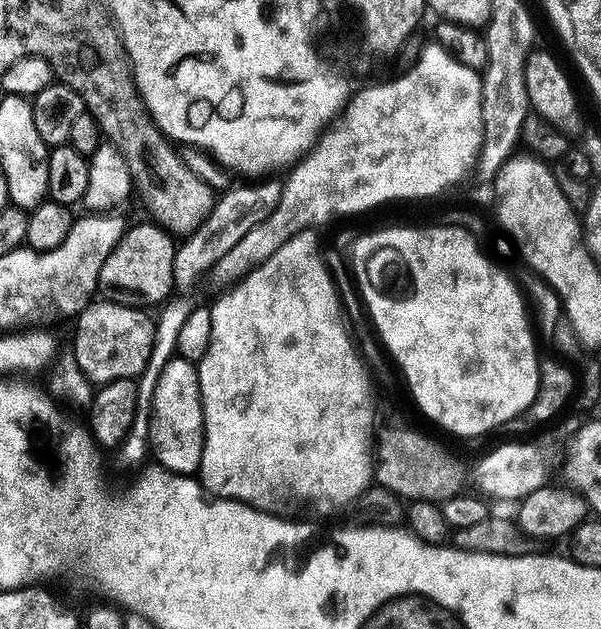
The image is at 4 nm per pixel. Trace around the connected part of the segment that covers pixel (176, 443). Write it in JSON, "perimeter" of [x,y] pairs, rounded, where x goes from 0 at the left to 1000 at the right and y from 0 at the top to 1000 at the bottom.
{"perimeter":[[[288,566],[260,603],[260,622],[250,649],[248,719],[255,731],[288,752],[328,754],[339,711],[339,660],[329,607],[329,582]]]}

